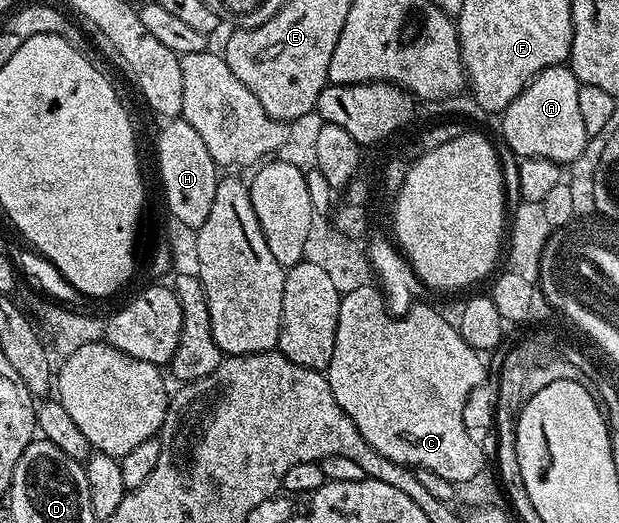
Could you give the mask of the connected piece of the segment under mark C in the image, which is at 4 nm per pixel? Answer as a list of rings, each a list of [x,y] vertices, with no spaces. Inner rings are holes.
[[[374,283],[340,295],[337,338],[333,342],[333,358],[325,370],[325,375],[329,382],[329,390],[333,390],[333,398],[337,398],[337,406],[341,406],[341,410],[345,410],[345,414],[349,414],[349,418],[353,418],[353,426],[357,426],[357,430],[361,430],[361,438],[365,438],[365,442],[369,442],[369,446],[373,446],[373,450],[377,450],[377,454],[398,464],[406,465],[412,470],[432,471],[458,486],[467,479],[473,478],[478,471],[485,467],[484,454],[481,448],[478,448],[476,443],[469,438],[462,418],[465,402],[469,398],[470,392],[485,379],[485,373],[483,373],[485,360],[480,353],[469,346],[469,342],[465,342],[465,338],[459,330],[445,322],[438,307],[430,308],[429,305],[421,303],[423,302],[415,302],[404,316],[392,316],[382,291]]]

